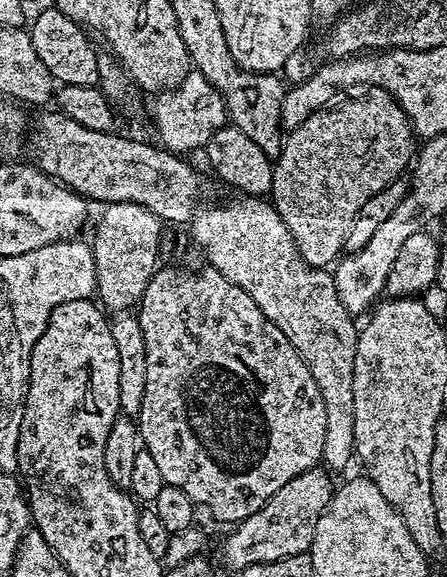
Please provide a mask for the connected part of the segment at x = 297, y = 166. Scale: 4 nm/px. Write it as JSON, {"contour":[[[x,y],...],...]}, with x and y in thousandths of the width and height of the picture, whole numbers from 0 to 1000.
{"contour":[[[781,147],[743,179],[687,199],[664,224],[644,225],[629,248],[629,265],[611,282],[606,354],[624,366],[651,414],[660,414],[669,442],[687,458],[723,466],[765,444],[776,400],[785,400],[785,386],[812,366],[812,352],[830,338],[848,338],[857,324],[890,312],[897,298],[917,291],[928,272],[924,244],[924,222],[888,173],[857,151],[837,147]]]}

